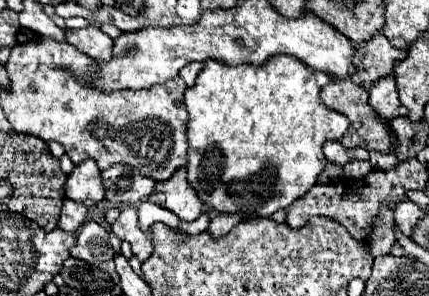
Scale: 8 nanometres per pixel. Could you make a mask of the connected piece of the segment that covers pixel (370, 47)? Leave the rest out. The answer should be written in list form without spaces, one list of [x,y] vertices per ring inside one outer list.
[[[378,33],[370,41],[358,45],[352,57],[352,63],[358,67],[358,73],[352,77],[352,81],[360,87],[370,89],[374,81],[392,73],[394,61],[400,61],[406,55],[406,49],[394,49],[394,45],[390,45],[390,41],[386,41],[386,37]]]

